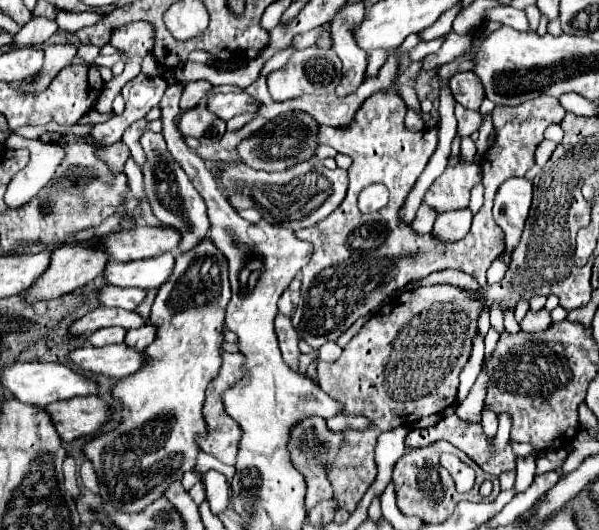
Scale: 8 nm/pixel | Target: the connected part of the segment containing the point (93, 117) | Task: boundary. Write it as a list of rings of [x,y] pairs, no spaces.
[[[92,109],[92,111],[88,111],[86,115],[83,115],[79,119],[78,124],[96,125],[96,123],[104,123],[104,121],[106,121],[108,117],[112,117],[112,115],[114,115],[114,113],[104,113],[104,115],[102,115],[102,113],[98,113],[98,111],[94,111],[94,109]]]

